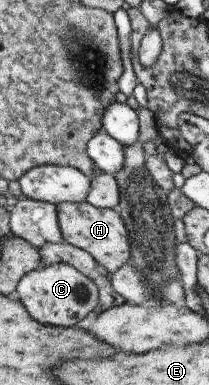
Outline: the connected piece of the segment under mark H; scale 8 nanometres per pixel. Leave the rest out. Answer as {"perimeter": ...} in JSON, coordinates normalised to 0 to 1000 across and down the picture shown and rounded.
{"perimeter":[[[397,522],[392,527],[273,527],[263,545],[278,595],[301,626],[421,655],[469,688],[488,688],[526,709],[565,701],[622,673],[612,603],[603,603],[603,587],[555,543],[478,545]]]}

